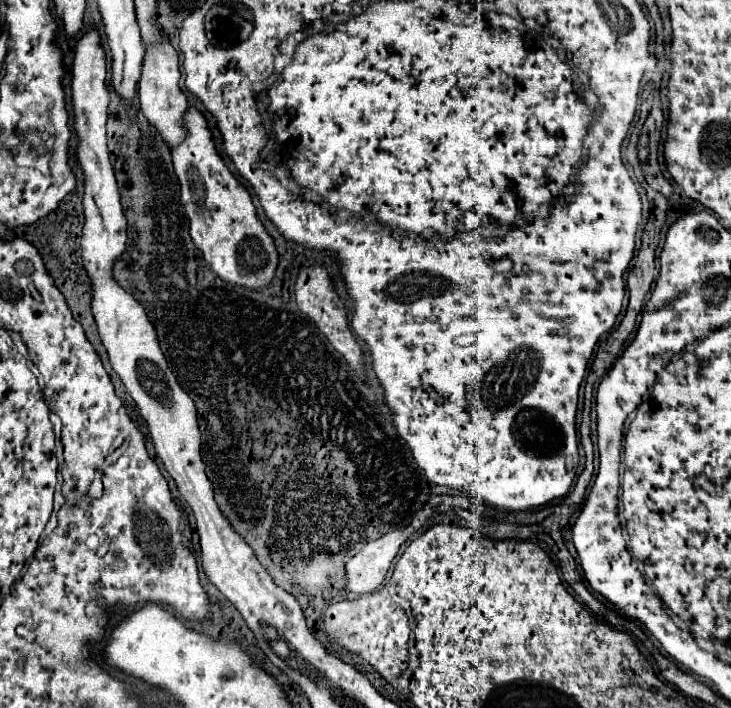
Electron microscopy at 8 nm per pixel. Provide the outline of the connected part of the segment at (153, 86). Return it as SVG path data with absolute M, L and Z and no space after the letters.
M162 31L160 45L152 45L152 49L146 49L144 55L144 69L138 85L138 97L142 105L142 113L146 119L158 129L158 133L164 137L168 147L176 147L184 141L186 129L182 127L182 117L186 113L188 99L180 89L180 69L178 69L178 53L170 45L168 35Z

